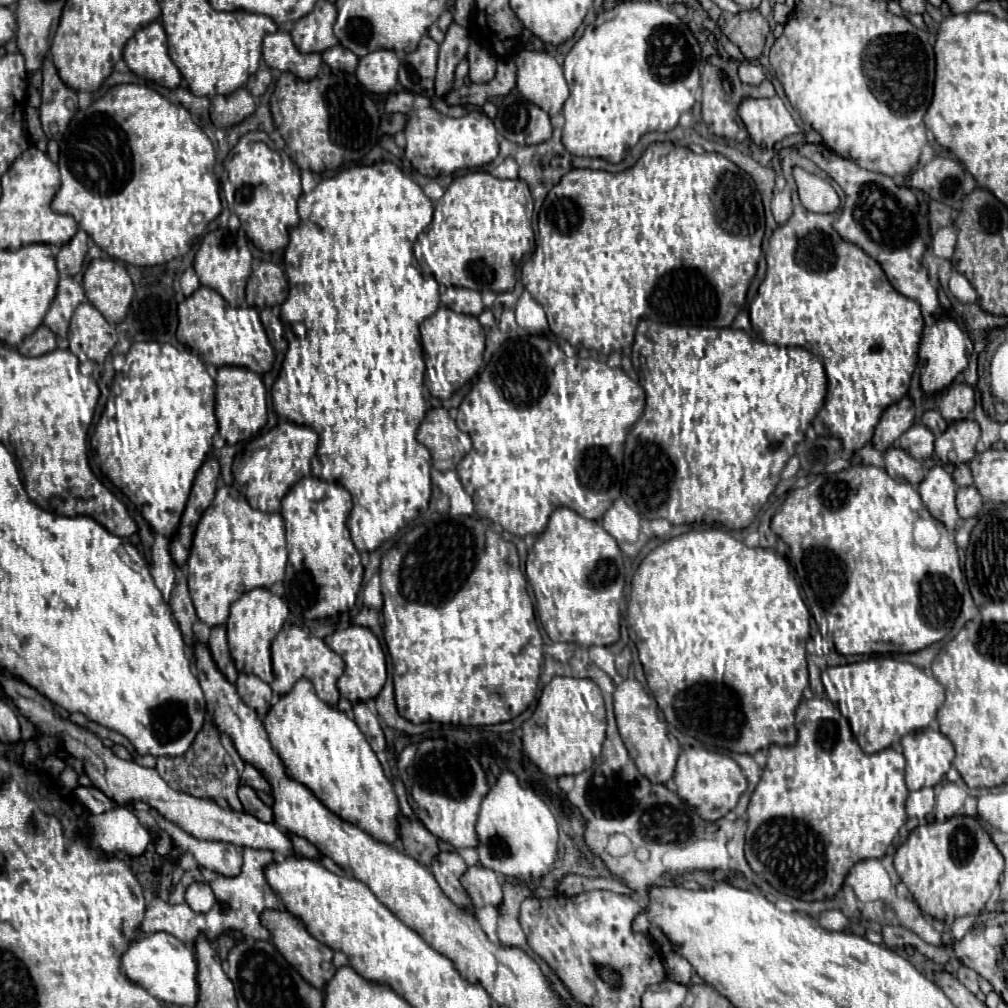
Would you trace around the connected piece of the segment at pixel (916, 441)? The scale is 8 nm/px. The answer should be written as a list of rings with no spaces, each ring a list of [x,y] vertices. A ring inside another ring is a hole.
[[[915,424],[899,438],[899,448],[905,448],[905,452],[909,452],[917,460],[925,460],[933,454],[933,442],[935,436],[931,434],[931,430],[923,424]]]

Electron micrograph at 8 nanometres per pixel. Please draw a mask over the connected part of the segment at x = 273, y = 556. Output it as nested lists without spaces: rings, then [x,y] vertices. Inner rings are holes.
[[[233,486],[219,488],[211,506],[197,524],[187,566],[187,584],[197,618],[209,628],[225,624],[231,604],[243,592],[253,588],[271,588],[275,582],[283,580],[287,544],[281,514],[253,510],[245,496]]]

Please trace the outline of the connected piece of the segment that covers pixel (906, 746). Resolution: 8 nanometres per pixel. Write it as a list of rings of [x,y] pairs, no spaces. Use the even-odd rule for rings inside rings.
[[[923,728],[907,734],[901,740],[901,746],[907,760],[905,782],[909,790],[939,784],[955,756],[953,744],[935,728]]]

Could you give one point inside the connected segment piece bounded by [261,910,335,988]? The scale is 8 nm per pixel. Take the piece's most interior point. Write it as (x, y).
(313, 959)

